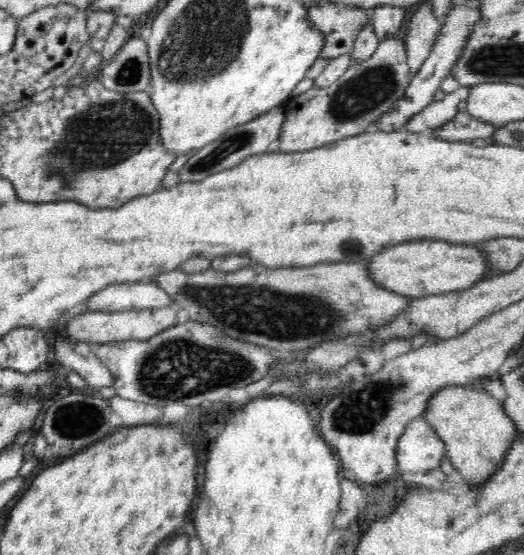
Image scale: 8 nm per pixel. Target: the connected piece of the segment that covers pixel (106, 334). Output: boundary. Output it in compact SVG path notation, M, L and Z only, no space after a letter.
M172 307L159 309L125 310L107 313L106 311L87 311L77 315L66 325L68 337L77 342L107 344L122 341L147 341L150 337L179 324L177 313Z

